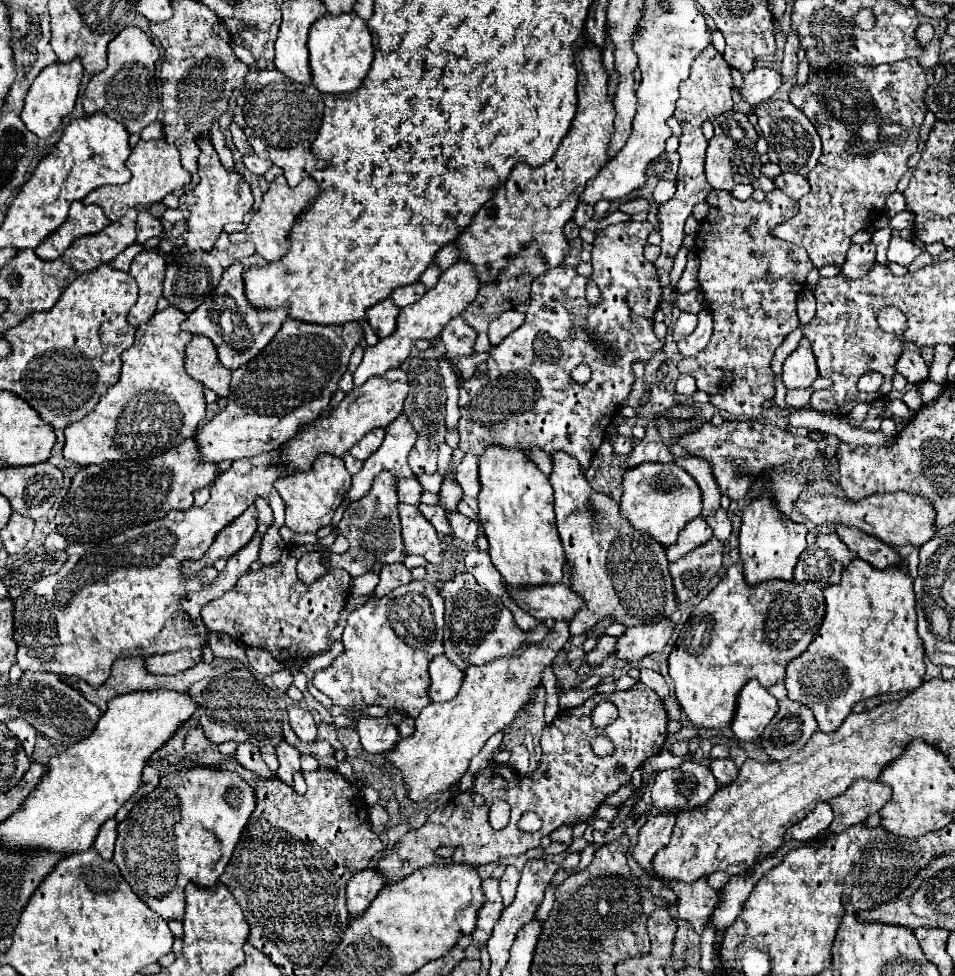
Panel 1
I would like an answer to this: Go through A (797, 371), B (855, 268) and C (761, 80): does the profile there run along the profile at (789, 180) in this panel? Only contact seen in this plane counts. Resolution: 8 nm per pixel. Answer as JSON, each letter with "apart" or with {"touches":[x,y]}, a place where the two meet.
{"A":"apart","B":"apart","C":"apart"}

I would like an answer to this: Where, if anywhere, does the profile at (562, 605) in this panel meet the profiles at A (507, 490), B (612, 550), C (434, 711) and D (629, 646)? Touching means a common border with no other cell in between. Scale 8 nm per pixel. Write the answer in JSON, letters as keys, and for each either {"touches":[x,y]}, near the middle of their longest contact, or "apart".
{"A":{"touches":[537,586]},"B":{"touches":[578,595]},"C":{"touches":[563,620]},"D":"apart"}

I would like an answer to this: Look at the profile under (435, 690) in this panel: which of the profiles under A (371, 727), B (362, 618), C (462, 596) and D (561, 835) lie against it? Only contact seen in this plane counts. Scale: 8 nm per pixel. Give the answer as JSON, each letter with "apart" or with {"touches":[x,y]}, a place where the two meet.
{"A":"apart","B":{"touches":[429,676]},"C":{"touches":[452,662]},"D":"apart"}

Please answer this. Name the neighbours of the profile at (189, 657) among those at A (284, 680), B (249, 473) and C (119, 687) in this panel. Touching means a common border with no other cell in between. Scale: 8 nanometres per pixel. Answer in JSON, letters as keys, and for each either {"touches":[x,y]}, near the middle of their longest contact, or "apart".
{"A":"apart","B":{"touches":[174,651]},"C":{"touches":[167,674]}}

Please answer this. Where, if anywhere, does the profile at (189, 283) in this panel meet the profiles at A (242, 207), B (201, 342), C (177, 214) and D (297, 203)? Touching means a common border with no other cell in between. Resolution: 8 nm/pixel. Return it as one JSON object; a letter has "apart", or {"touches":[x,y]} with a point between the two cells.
{"A":{"touches":[207,249]},"B":"apart","C":"apart","D":{"touches":[252,243]}}

